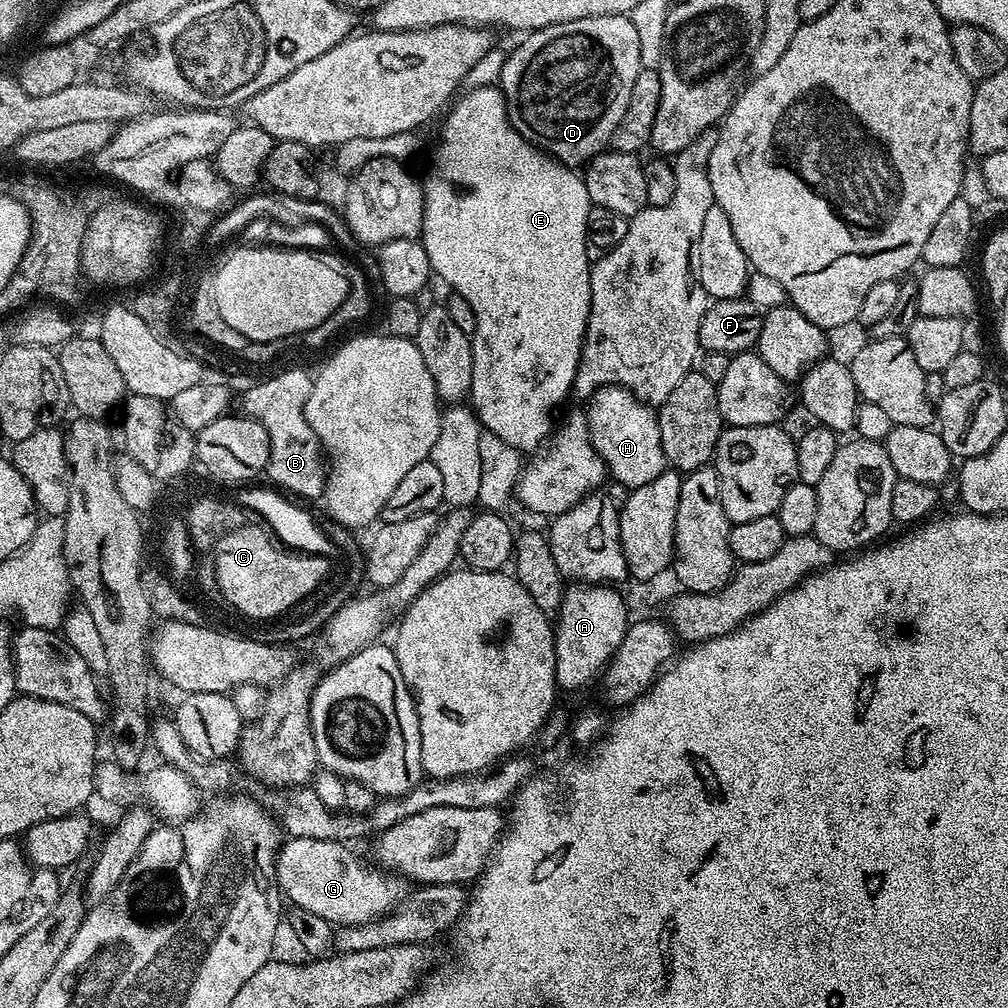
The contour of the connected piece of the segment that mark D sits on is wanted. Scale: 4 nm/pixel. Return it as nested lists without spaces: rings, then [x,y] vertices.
[[[587,16],[574,22],[550,24],[525,35],[524,40],[504,58],[498,87],[508,103],[508,117],[535,148],[565,166],[587,165],[599,152],[609,147],[614,130],[630,106],[630,94],[640,69],[638,30],[627,16]]]

